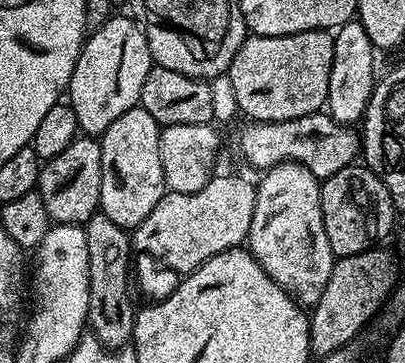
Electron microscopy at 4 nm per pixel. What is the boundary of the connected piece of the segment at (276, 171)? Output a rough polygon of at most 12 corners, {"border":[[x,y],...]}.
{"border":[[299,162],[256,182],[245,245],[312,308],[336,261],[320,180]]}

